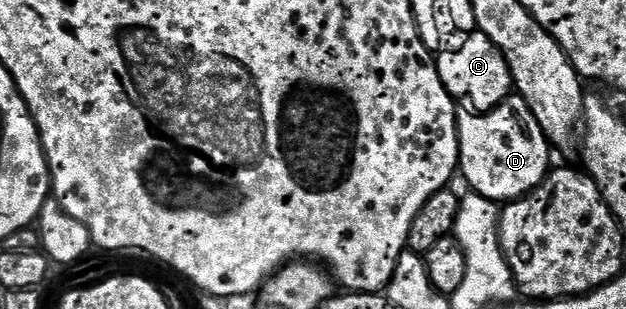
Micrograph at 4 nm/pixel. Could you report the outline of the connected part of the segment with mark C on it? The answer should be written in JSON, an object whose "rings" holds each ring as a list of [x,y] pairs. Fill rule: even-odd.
{"rings":[[[474,32],[458,51],[446,51],[436,57],[438,75],[446,91],[457,102],[465,101],[469,110],[489,113],[513,92],[512,72],[500,48],[482,32]]]}

